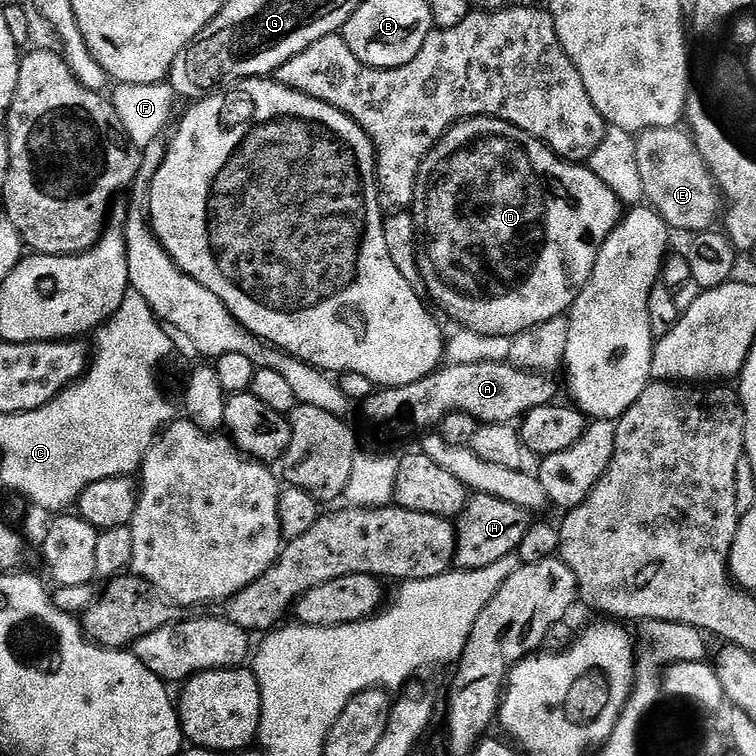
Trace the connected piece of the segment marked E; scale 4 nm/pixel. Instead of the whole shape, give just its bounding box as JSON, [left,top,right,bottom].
[635,126,722,234]

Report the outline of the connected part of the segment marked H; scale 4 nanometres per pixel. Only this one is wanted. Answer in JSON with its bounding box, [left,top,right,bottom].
[455,492,533,572]

